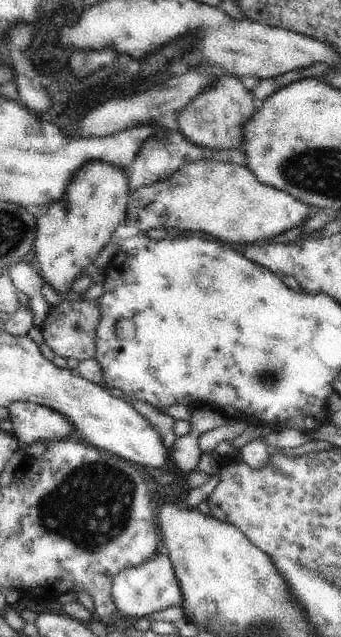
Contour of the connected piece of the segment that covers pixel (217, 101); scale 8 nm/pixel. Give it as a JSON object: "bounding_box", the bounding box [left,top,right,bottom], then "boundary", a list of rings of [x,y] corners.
{"bounding_box":[177,76,258,152],"boundary":[[[219,76],[209,89],[199,94],[180,112],[177,120],[180,134],[195,147],[218,152],[226,149],[241,149],[245,143],[244,127],[256,114],[258,104],[252,92],[247,90],[239,78]]]}

